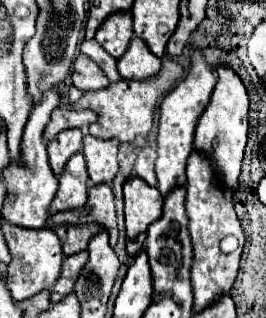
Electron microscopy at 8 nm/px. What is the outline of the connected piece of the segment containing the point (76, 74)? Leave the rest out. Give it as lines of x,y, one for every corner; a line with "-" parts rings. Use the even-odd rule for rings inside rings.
80,54
74,62
74,70
72,70
72,84
82,90
102,90
110,84
110,80
106,78
106,74
100,70
100,66
96,62
92,62
88,56

